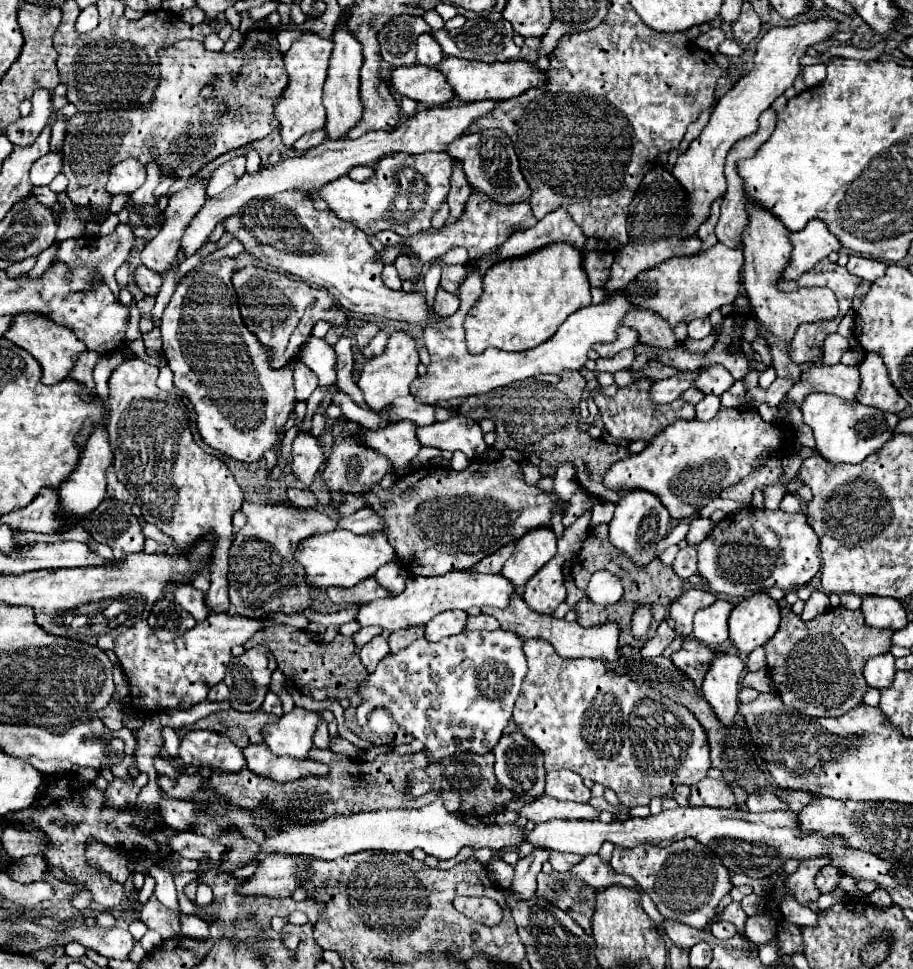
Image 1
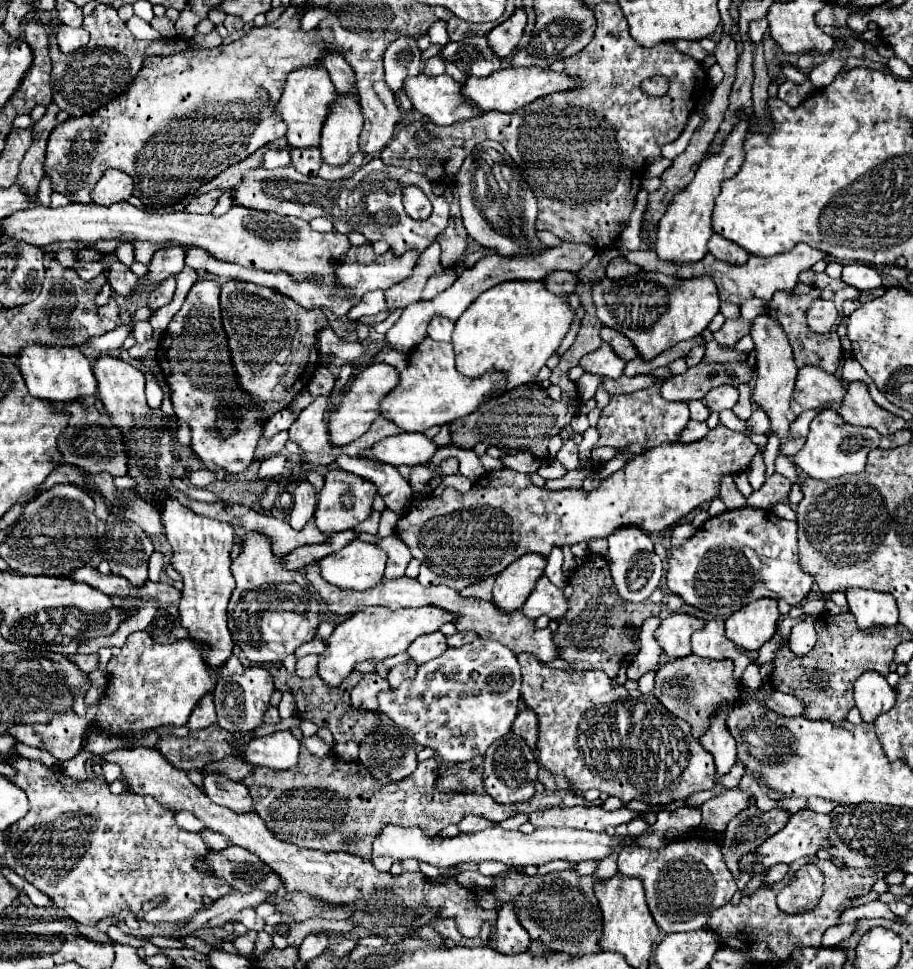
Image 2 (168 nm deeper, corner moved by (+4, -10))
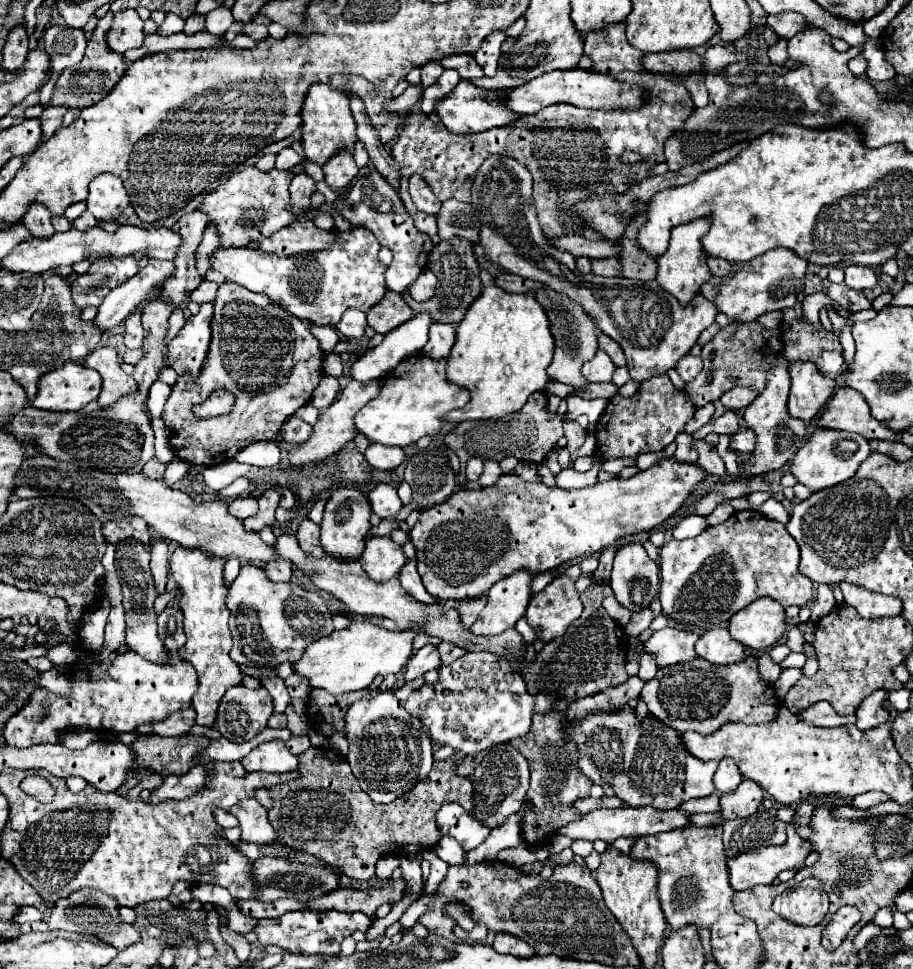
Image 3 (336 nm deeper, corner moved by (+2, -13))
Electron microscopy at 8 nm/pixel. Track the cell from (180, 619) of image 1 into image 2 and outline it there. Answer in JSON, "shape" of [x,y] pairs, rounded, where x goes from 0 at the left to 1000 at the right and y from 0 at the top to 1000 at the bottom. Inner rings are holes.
{"shape":[[[182,624],[175,626],[162,645],[160,653],[171,662],[171,664],[191,664],[195,659],[204,659],[206,651],[197,643],[195,626],[193,624]]]}

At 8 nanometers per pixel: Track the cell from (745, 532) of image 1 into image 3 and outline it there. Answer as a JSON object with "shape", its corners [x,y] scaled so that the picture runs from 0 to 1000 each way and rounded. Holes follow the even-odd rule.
{"shape":[[[826,526],[804,528],[795,539],[775,543],[769,551],[756,557],[734,557],[723,568],[723,623],[725,632],[736,640],[747,642],[751,646],[762,648],[782,648],[797,646],[797,640],[828,617],[843,615],[854,621],[859,627],[863,625],[883,625],[892,615],[892,603],[874,590],[876,568],[872,557],[863,551],[857,539],[843,537]]]}

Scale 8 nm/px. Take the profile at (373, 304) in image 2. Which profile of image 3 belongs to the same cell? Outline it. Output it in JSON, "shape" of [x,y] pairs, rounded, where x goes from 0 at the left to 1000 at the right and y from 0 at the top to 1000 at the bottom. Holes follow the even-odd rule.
{"shape":[[[379,320],[375,330],[368,334],[368,338],[379,349],[396,349],[399,338],[401,338],[401,324],[394,322],[394,320]]]}

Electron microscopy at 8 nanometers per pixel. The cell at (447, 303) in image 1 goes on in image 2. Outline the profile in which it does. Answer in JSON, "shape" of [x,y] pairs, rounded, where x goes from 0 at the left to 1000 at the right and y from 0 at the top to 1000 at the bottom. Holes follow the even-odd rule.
{"shape":[[[478,327],[469,335],[469,348],[475,352],[493,352],[495,342],[497,342],[497,331],[486,327]]]}

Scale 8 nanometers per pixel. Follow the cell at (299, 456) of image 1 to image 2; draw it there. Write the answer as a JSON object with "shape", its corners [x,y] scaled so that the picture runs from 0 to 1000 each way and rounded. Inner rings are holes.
{"shape":[[[329,496],[322,503],[322,523],[318,527],[318,538],[315,538],[318,544],[324,548],[331,546],[344,534],[344,527],[346,527],[344,503],[337,496]]]}

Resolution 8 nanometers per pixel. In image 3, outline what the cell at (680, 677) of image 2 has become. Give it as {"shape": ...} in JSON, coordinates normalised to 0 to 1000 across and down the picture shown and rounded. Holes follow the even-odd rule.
{"shape":[[[824,675],[817,683],[797,687],[782,687],[769,679],[762,679],[758,683],[721,689],[719,698],[708,704],[701,718],[710,727],[712,737],[747,757],[760,753],[775,760],[797,745],[839,745],[848,741],[852,733],[848,712],[832,700],[830,683]]]}

